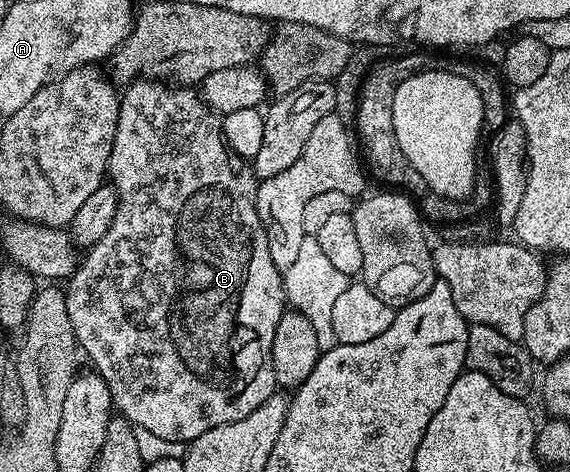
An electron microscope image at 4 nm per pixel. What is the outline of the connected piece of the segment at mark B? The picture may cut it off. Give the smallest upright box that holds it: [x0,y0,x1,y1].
[65,79,287,443]

